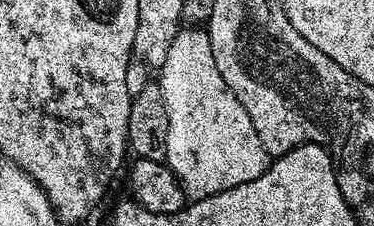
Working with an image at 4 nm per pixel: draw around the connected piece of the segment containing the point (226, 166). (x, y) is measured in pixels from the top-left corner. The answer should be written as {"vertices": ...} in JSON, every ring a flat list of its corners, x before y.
{"vertices":[[189,25,178,31,159,75,169,122,165,163,176,173,190,200,235,189,235,185,255,181,267,170,271,157,263,149,247,109,243,109,227,81,223,81,219,65,215,65,208,30]]}

